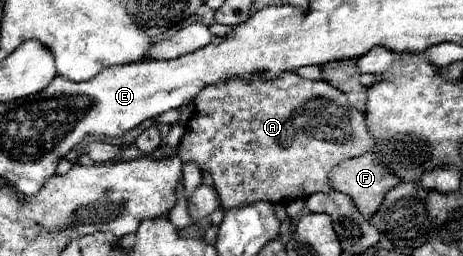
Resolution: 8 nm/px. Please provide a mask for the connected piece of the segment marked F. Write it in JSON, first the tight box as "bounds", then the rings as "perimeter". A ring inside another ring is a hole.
{"bounds":[330,153,402,219],"perimeter":[[[368,153],[336,165],[332,169],[330,181],[336,191],[350,195],[358,211],[370,219],[378,211],[386,193],[402,179],[388,171],[388,167],[372,153]]]}

